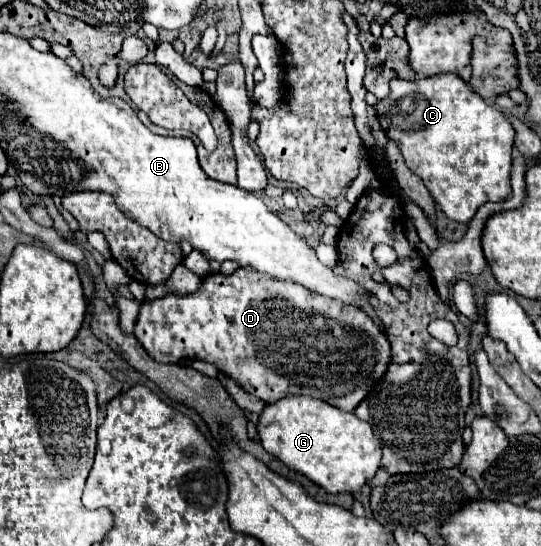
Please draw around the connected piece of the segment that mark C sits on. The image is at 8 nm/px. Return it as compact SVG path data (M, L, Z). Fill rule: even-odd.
M436 74L416 80L390 82L390 94L378 100L376 116L390 140L394 140L404 156L406 166L422 178L424 186L438 202L442 212L454 222L470 222L476 210L486 202L504 202L512 196L510 166L514 128L506 116L488 106L458 74Z

